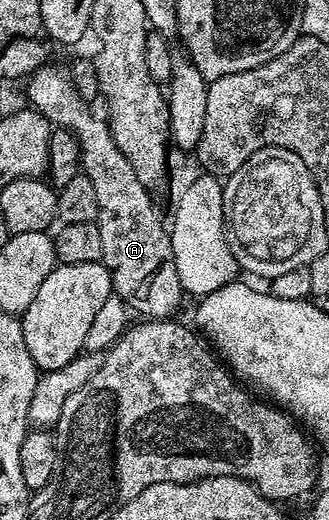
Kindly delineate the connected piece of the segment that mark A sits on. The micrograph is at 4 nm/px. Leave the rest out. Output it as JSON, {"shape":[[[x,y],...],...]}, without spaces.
{"shape":[[[44,65],[38,67],[26,80],[27,99],[32,108],[40,111],[47,118],[47,122],[59,129],[70,129],[79,143],[81,153],[82,174],[89,177],[93,184],[93,190],[97,193],[97,217],[95,224],[101,229],[101,253],[102,264],[111,274],[111,285],[114,294],[118,295],[132,312],[140,311],[140,316],[151,319],[170,320],[171,315],[179,307],[179,302],[185,299],[185,292],[181,285],[181,277],[177,277],[177,261],[173,261],[173,245],[171,244],[170,230],[159,220],[159,213],[155,209],[152,192],[137,177],[133,165],[121,149],[117,149],[117,143],[113,141],[111,129],[106,118],[98,119],[90,111],[88,104],[79,96],[75,84],[72,83],[70,74],[59,67]]]}

